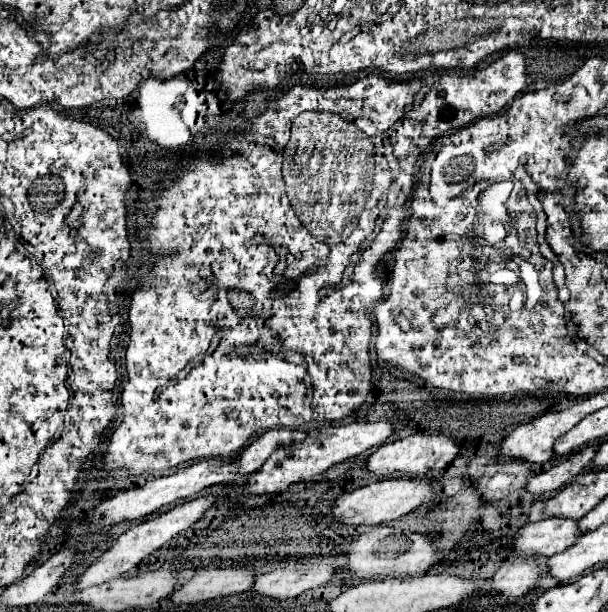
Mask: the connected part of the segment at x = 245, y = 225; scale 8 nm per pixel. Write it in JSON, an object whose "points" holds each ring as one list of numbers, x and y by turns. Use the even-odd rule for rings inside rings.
{"points":[[511,50,494,64,490,64,484,70,470,70,464,74,458,74,454,70,424,70,414,76,402,76,402,78,388,78,380,74,365,76,354,84,340,84,338,88,332,90,332,86,306,86,296,84,292,86,286,94,276,98,258,118,254,118,251,130,245,129,245,139,235,138,232,142,224,145,223,156,218,158,208,158,192,162,185,170,184,174,174,180,168,186,162,186,164,192,158,196,158,208,148,224,148,242,150,242,150,264,152,270,140,278,136,288,130,292,130,344,126,350,126,370,128,370,128,384,122,390,122,408,124,408,124,420,122,424,114,430,110,438,110,446,106,452,106,472,114,476,114,470,126,470,126,476,140,476,140,474,168,474,170,468,176,468,184,462,193,460,206,460,214,456,228,458,230,454,238,452,240,448,246,446,246,442,254,434,264,434,266,430,272,428,290,428,296,430,300,426,306,426,310,422,340,422,348,418,352,412,356,412,362,404,366,404,366,396,372,392,372,364,370,364,370,338,372,338,372,308,376,302,382,300,382,272,380,268,380,256,390,252,398,238,400,238,400,224,406,216,408,208,408,198,412,192,412,176,416,172,414,164,418,156,430,146,430,142,446,132,458,130,468,126,470,122,498,114,510,100,514,100,520,90,524,88,524,74,526,62,524,56,516,50],[302,112,334,112,342,116,344,120,350,120,356,124,366,136,374,140,374,156,378,156,378,176,374,176,374,192,370,192,368,202,366,202,366,212,362,212,362,220,358,220,358,228,342,240,342,244,324,244,322,240,317,240,294,216,294,208,290,204,290,198,286,196,286,182,282,176,282,156,288,140,290,140,290,124,292,120,302,114],[370,200,386,200,386,240,366,240,366,228,370,228]]}

